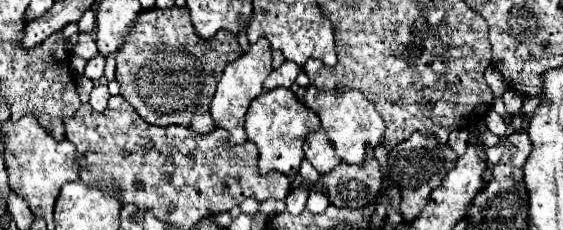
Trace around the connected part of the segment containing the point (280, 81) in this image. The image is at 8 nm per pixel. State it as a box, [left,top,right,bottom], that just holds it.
[262,61,300,91]

